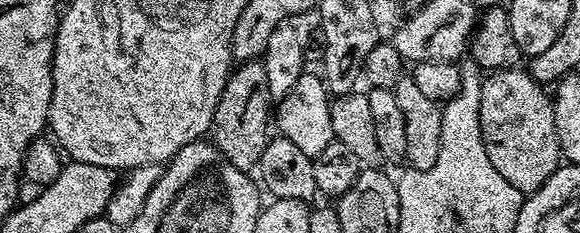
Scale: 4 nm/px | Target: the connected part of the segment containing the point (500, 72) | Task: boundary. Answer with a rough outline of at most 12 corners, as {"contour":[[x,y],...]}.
{"contour":[[522,68],[488,72],[489,163],[525,195],[561,164],[553,101]]}

